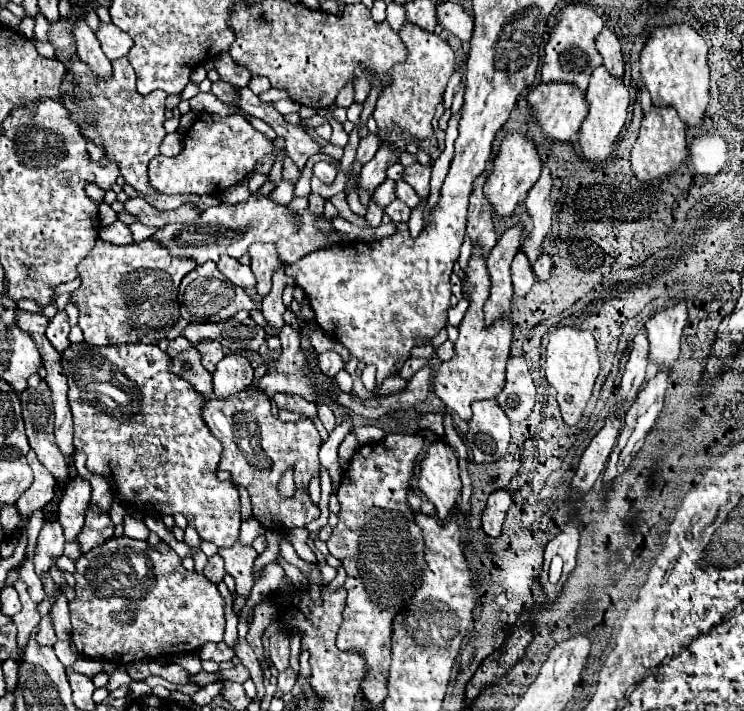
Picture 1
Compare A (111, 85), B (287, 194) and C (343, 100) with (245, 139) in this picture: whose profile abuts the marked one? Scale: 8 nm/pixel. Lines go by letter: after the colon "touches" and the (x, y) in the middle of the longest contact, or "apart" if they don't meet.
A: touches (149, 177)
B: apart
C: apart

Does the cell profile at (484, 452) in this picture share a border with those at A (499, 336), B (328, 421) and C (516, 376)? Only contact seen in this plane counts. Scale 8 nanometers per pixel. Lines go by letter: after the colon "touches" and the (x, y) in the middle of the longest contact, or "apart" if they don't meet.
A: touches (474, 402)
B: apart
C: touches (502, 410)

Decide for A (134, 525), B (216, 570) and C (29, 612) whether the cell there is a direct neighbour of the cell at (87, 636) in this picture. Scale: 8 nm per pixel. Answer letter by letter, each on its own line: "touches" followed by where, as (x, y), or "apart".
A: touches (134, 538)
B: touches (209, 578)
C: apart

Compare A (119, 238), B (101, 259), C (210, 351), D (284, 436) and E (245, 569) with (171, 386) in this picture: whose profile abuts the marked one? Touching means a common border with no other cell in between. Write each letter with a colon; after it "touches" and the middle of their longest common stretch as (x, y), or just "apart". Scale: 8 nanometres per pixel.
A: apart
B: touches (120, 343)
C: apart
D: touches (210, 430)
E: touches (229, 546)

